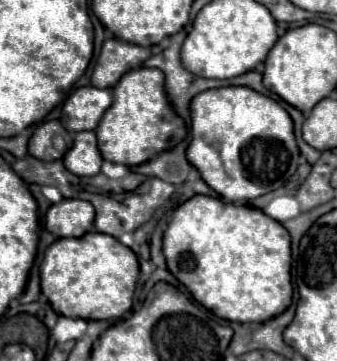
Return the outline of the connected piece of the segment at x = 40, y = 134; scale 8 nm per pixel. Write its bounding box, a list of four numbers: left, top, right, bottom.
[29,121,71,161]

